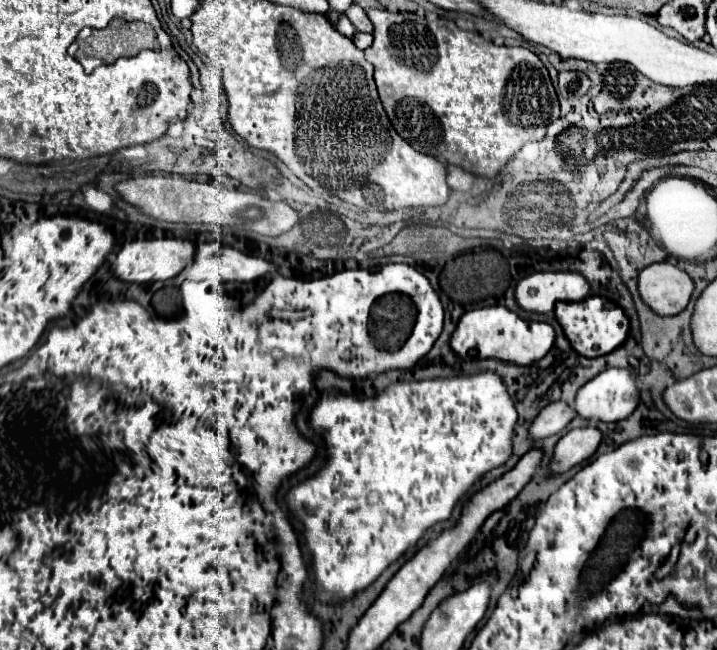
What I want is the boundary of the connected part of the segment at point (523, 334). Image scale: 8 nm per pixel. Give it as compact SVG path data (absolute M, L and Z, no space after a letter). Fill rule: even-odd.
M490 306L466 312L450 338L450 346L460 358L468 358L468 350L474 348L480 358L500 358L504 362L526 366L544 358L552 348L554 338L556 332L548 322L526 322L506 306Z

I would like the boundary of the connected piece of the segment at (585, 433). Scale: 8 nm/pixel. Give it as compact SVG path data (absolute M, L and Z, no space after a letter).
M594 426L570 430L566 436L558 440L554 448L554 458L550 462L550 470L554 474L560 474L588 460L596 452L600 440L602 440L602 432Z

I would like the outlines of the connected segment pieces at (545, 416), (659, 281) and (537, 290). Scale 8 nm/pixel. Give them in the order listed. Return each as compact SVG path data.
M564 400L560 402L552 402L548 404L546 408L540 410L540 414L536 416L536 420L532 422L530 426L530 436L534 440L540 440L540 438L546 438L546 436L552 436L552 434L558 434L560 430L564 430L572 418L576 418L576 410L574 406L566 404Z
M660 262L650 264L640 272L638 288L644 302L652 306L656 314L674 316L688 306L694 282L684 270L668 262Z
M536 272L516 286L516 300L528 312L552 312L556 302L580 302L590 296L590 282L580 272Z

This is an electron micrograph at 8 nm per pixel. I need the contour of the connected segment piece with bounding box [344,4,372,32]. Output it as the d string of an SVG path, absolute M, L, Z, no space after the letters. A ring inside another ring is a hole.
M352 4L344 14L350 18L350 22L356 26L358 32L372 32L372 22L368 20L366 12L364 12L360 6Z

